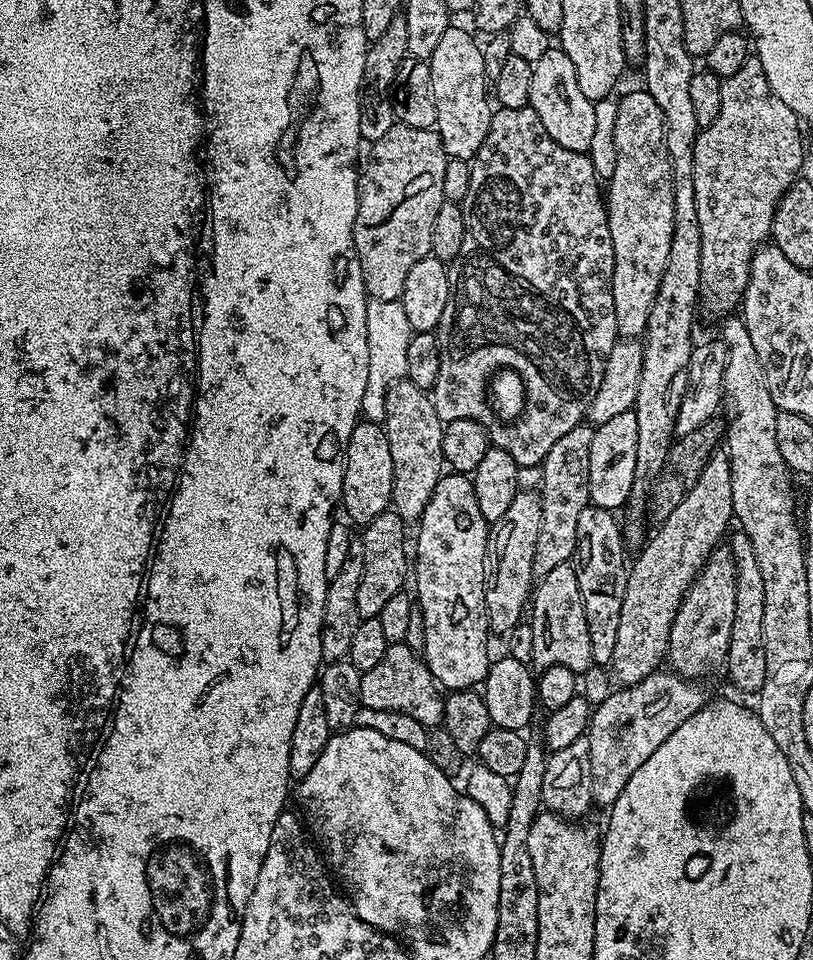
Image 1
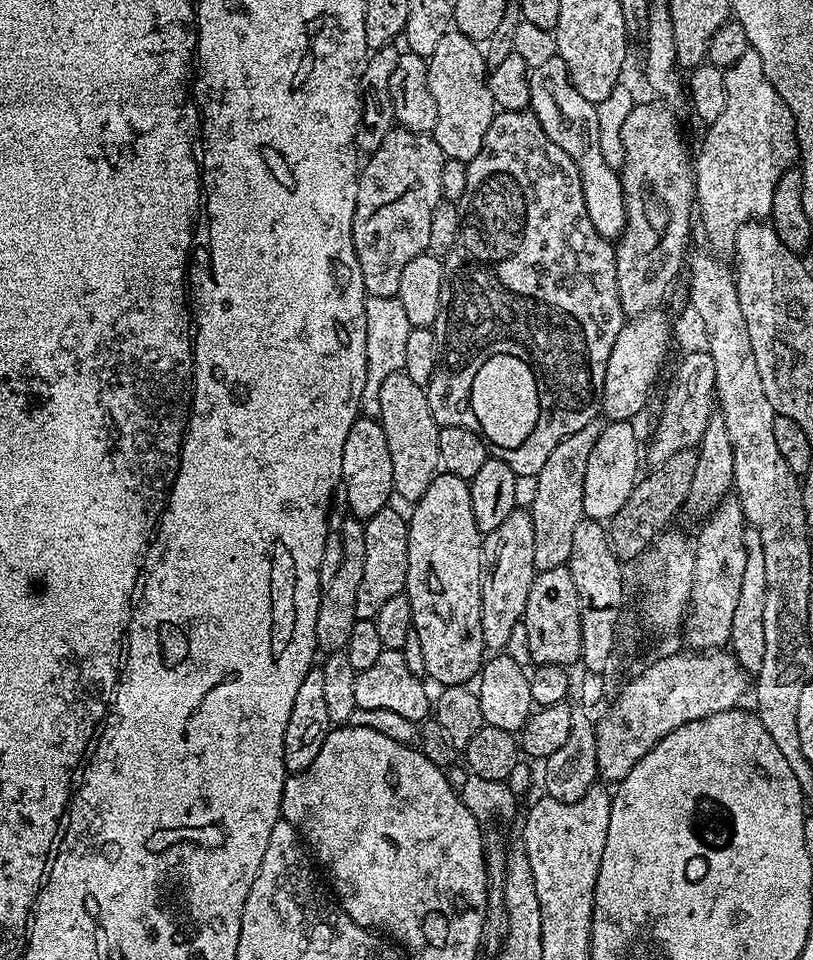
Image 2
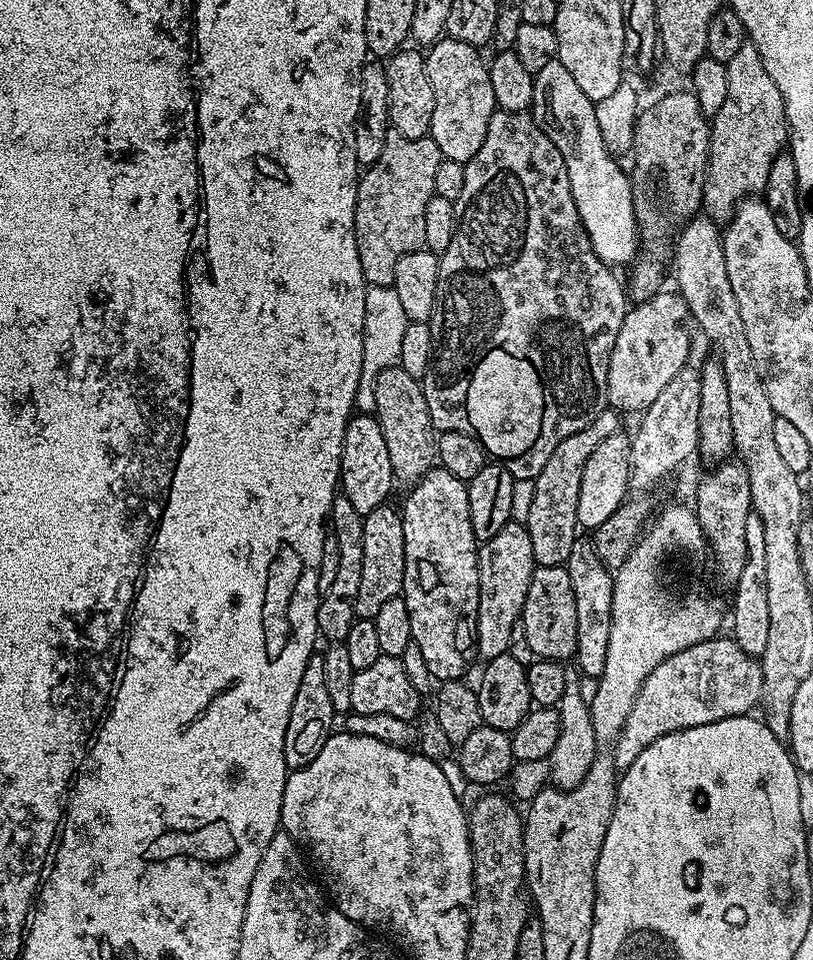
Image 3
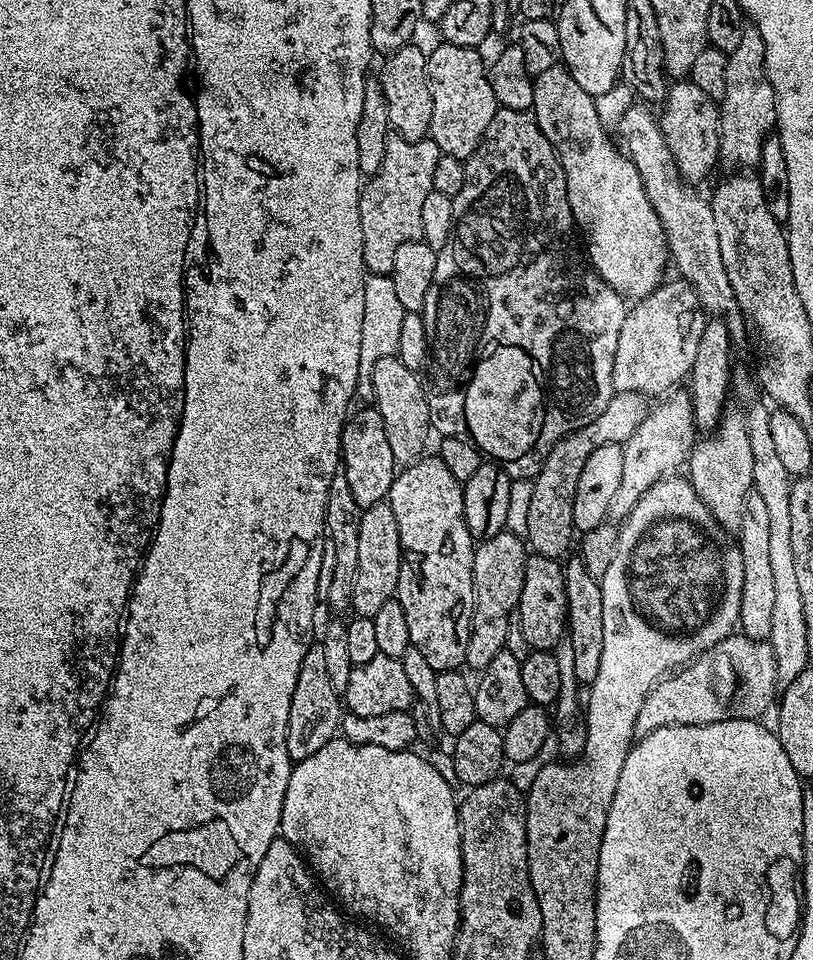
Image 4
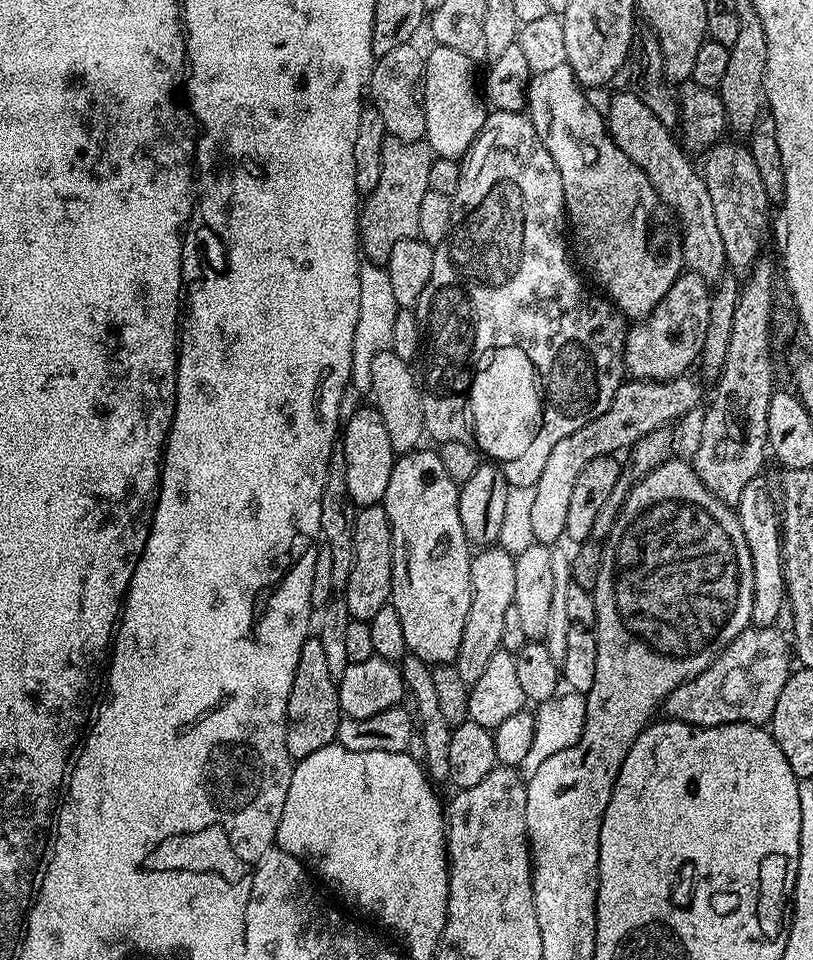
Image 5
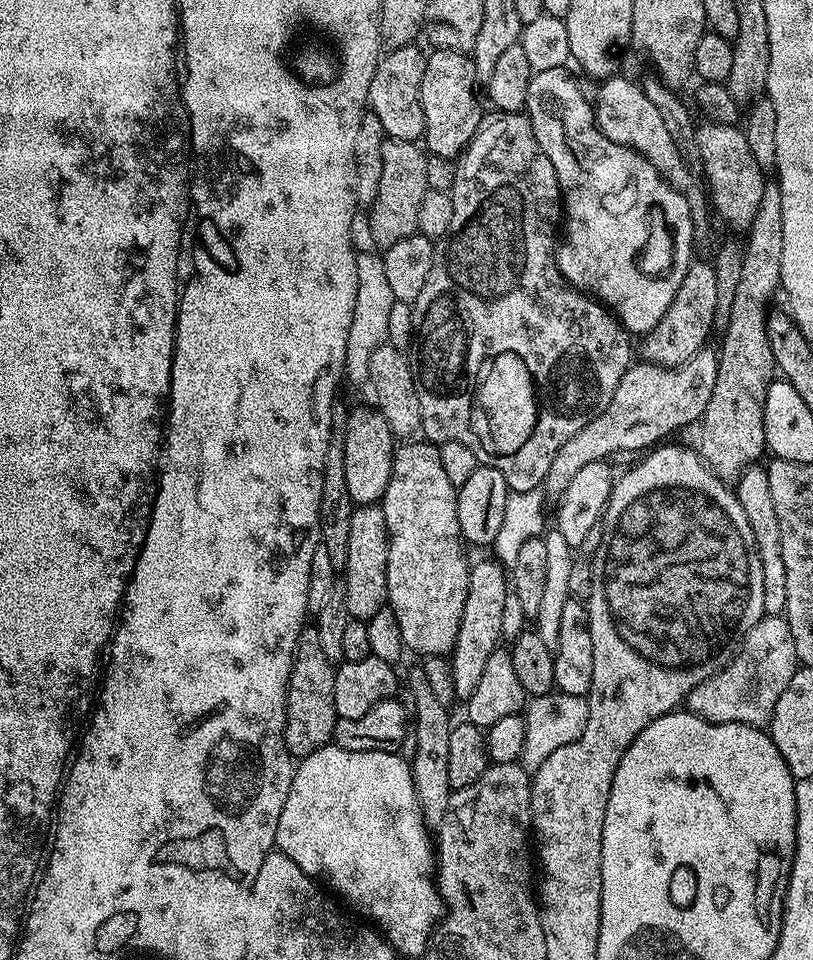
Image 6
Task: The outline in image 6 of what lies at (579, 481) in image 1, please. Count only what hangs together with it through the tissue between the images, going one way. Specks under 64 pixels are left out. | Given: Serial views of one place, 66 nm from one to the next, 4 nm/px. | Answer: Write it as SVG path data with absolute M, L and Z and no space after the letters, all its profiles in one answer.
M708 346L701 348L699 354L678 368L664 368L660 364L647 362L636 362L628 367L626 374L622 374L622 382L618 382L618 387L614 390L614 398L610 398L610 406L606 406L606 410L598 414L598 418L586 422L586 426L582 426L582 430L578 430L574 438L566 441L566 446L562 446L558 454L554 454L554 462L550 462L550 470L542 485L545 493L552 498L559 497L566 486L570 486L574 474L578 474L578 470L586 466L586 462L607 461L608 456L616 456L619 452L643 453L667 441L671 432L676 432L687 424L695 425L706 410L706 402L710 402L710 394L714 394L714 378L718 378L717 353L710 349Z

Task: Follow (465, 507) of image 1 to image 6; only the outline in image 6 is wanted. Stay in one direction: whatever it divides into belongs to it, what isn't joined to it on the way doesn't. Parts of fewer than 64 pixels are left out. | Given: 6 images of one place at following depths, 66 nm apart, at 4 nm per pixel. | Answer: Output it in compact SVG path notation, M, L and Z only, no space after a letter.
M404 442L392 454L392 473L384 491L382 507L388 527L388 587L387 607L398 620L402 642L409 653L417 652L420 658L448 656L458 638L458 626L462 622L462 606L466 602L469 561L464 561L464 548L458 526L458 489L446 478L442 458L437 445L431 442Z

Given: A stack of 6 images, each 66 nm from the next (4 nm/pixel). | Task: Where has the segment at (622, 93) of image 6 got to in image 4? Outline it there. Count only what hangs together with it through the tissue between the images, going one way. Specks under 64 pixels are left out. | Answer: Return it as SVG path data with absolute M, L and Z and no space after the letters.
M635 102L620 116L620 136L624 139L623 151L640 172L646 190L646 198L650 198L650 206L660 216L664 233L668 239L668 254L674 268L690 286L694 286L694 294L698 294L698 302L704 307L709 317L723 320L730 330L733 341L740 342L746 332L746 317L740 311L740 303L736 300L734 290L730 286L730 278L726 278L726 266L722 266L722 250L718 246L718 229L714 223L714 210L707 199L699 196L695 187L684 183L680 177L678 166L674 162L674 154L670 154L670 146L660 130L657 113L643 103Z

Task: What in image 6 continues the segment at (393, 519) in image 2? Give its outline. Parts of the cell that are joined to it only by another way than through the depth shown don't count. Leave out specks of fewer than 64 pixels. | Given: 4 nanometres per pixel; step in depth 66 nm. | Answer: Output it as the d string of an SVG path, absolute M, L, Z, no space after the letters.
M379 503L353 507L350 518L350 546L346 550L346 566L342 569L342 579L346 586L346 606L351 619L367 622L387 605L386 570L389 554L388 527L383 507Z

